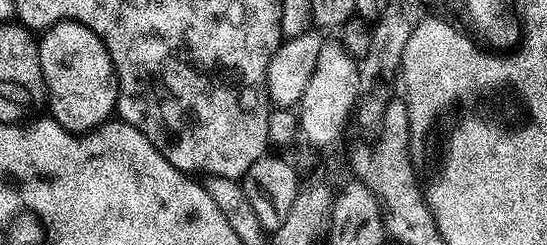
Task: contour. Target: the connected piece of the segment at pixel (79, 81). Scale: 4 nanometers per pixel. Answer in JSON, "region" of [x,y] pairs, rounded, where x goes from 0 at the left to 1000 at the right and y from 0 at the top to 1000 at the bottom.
{"region":[[[102,90],[79,127],[73,257],[84,416],[95,429],[93,478],[135,547],[166,539],[207,478],[212,441],[212,306],[197,204],[183,151],[148,90]]]}

